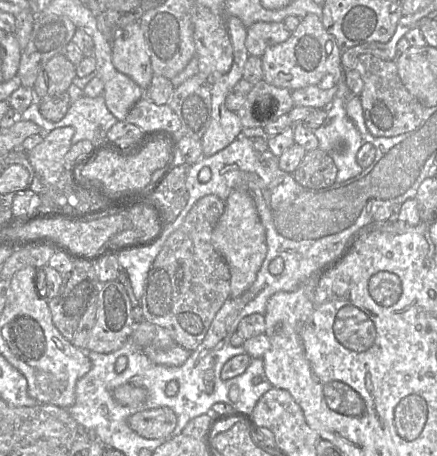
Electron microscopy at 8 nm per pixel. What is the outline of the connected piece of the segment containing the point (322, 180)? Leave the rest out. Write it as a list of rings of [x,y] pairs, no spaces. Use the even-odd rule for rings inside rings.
[[[317,148],[306,151],[292,175],[305,188],[323,189],[336,182],[337,167],[328,154]]]

